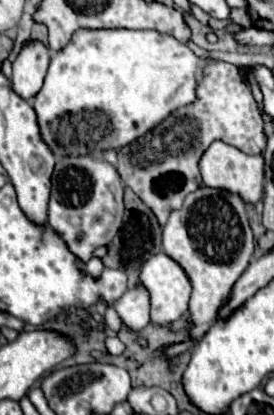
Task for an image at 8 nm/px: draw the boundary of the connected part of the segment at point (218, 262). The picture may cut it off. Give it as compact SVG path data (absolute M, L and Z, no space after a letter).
M200 187L190 193L184 205L170 213L168 223L162 229L164 253L174 259L192 283L192 297L188 305L188 339L172 345L164 345L162 353L168 359L170 369L176 367L182 353L186 353L218 319L220 309L228 303L232 287L246 271L254 253L254 235L246 217L244 201L224 189Z

